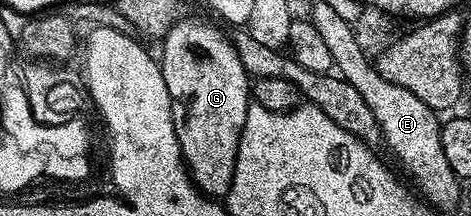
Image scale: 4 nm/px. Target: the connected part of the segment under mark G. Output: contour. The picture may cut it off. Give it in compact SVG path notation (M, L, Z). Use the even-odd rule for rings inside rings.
M182 17L165 34L160 43L159 65L167 92L173 97L173 123L175 136L179 140L181 155L189 167L189 177L202 194L221 200L231 188L235 176L235 160L239 152L239 136L247 120L247 108L251 104L251 75L245 71L232 41L217 26L200 22L197 18Z

